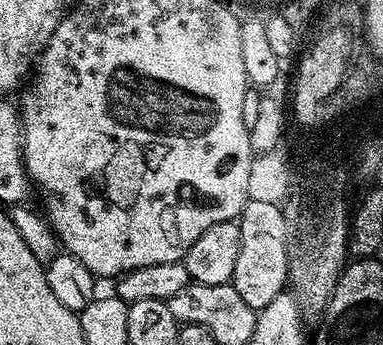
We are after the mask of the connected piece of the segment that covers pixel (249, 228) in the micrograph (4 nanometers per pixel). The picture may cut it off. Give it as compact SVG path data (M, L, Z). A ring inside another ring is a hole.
M249 199L238 223L240 226L238 262L234 266L230 282L234 290L242 294L242 302L247 302L251 308L259 310L270 306L270 302L274 302L274 298L278 298L278 294L285 291L289 283L287 252L290 245L286 236L286 218L278 206Z

